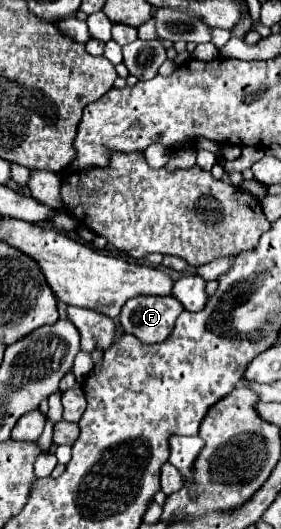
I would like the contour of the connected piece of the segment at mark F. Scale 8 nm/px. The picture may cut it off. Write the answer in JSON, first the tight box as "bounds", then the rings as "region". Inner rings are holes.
{"bounds":[120,295,184,345],"region":[[[138,295],[128,299],[120,311],[120,325],[126,333],[136,335],[142,343],[152,345],[164,341],[178,315],[184,309],[174,297],[156,297],[156,295]]]}

